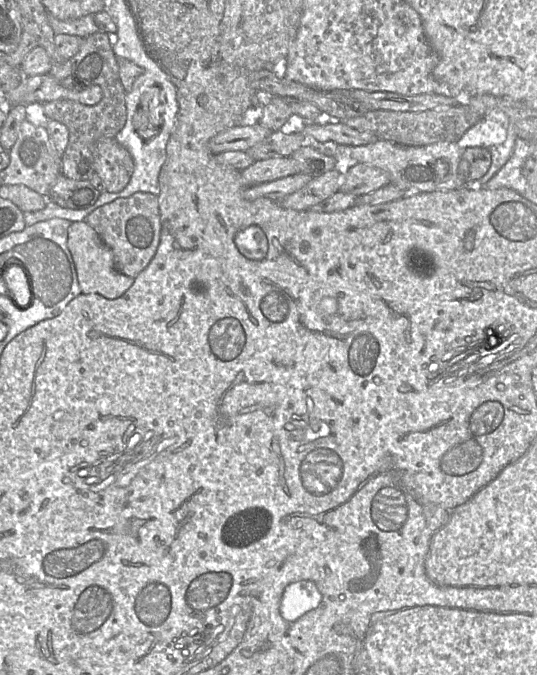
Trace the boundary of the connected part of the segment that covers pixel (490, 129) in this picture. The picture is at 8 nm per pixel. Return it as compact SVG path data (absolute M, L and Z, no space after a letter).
M481 118L472 125L457 141L458 146L465 150L466 148L482 147L490 148L502 144L507 137L507 131L496 120L486 120Z

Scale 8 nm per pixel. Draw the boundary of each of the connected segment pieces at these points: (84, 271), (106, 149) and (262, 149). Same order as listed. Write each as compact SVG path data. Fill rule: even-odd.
M85 220L72 222L69 226L67 247L71 252L83 294L99 294L106 299L117 299L133 285L134 278L116 270L112 251Z
M116 138L98 141L95 173L103 181L106 191L110 193L122 191L128 185L133 172L133 158Z
M276 131L267 138L246 150L255 161L269 158L289 157L302 147L305 136L301 133L284 133Z

